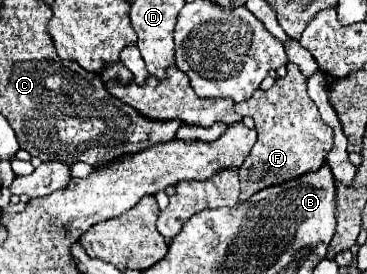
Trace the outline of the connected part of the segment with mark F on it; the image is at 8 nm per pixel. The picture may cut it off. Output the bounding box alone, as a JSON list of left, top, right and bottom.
[235,63,333,201]

